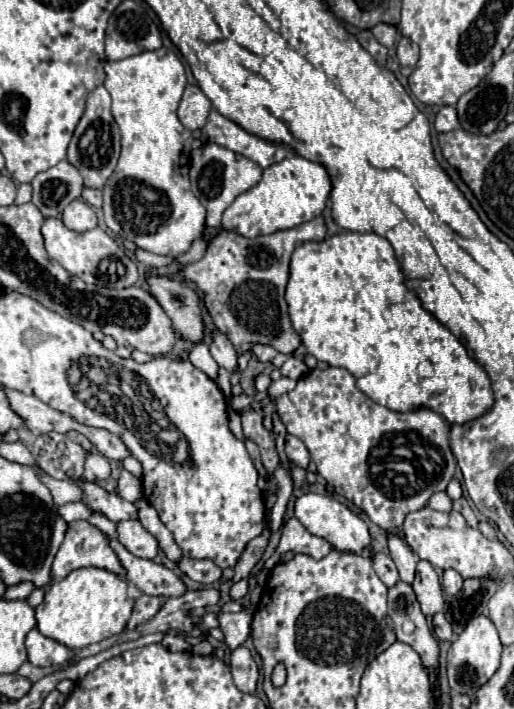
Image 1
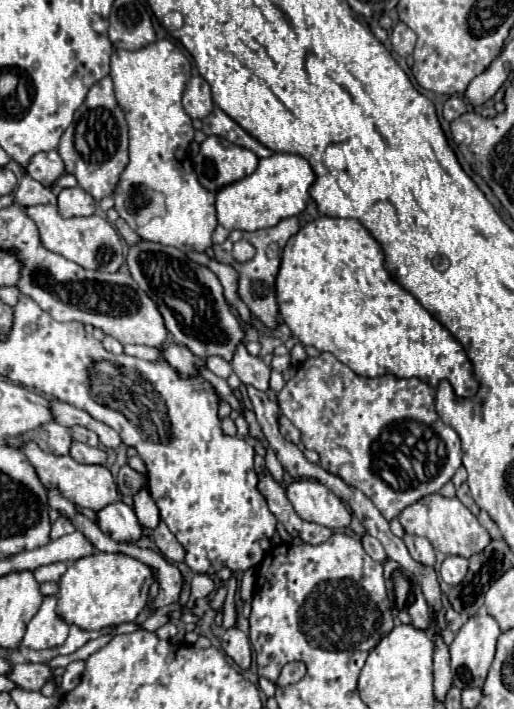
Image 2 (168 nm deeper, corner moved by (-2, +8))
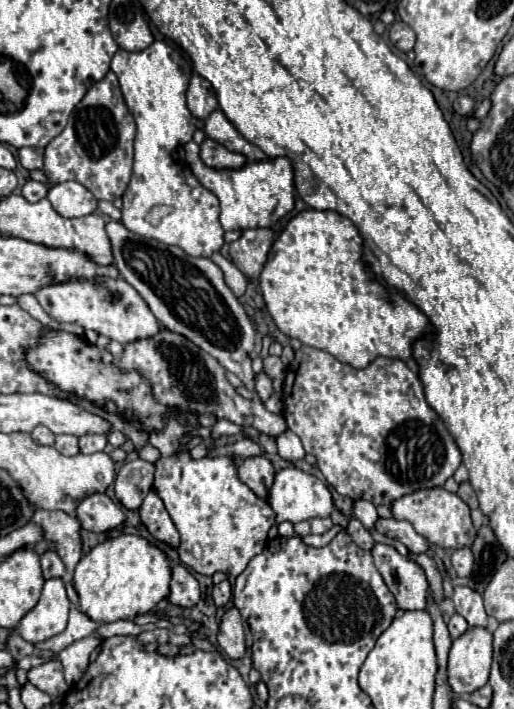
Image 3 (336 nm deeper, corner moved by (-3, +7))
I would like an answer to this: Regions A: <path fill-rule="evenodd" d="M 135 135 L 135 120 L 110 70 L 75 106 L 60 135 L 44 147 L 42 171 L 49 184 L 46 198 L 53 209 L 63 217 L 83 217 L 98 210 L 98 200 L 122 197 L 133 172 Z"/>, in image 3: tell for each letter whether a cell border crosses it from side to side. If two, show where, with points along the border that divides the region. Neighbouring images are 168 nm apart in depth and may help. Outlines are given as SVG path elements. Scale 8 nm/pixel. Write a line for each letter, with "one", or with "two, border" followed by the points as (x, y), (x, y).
A: two, border (49, 186), (64, 180), (78, 180), (97, 200)

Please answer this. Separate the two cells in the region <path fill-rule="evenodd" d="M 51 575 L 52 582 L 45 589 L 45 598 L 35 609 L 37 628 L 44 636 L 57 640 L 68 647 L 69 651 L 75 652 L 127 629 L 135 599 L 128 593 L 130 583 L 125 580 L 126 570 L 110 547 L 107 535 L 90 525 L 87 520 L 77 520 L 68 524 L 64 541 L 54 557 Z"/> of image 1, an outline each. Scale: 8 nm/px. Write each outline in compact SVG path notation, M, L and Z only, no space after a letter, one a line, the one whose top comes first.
M87 520L68 524L64 541L51 566L51 581L64 580L78 568L95 567L125 578L126 570L108 543L107 535Z
M95 567L78 568L70 572L64 580L53 581L47 586L43 602L35 609L37 628L44 636L64 644L71 652L120 634L127 629L135 604L135 599L128 593L128 584L130 583L125 578L109 570Z

